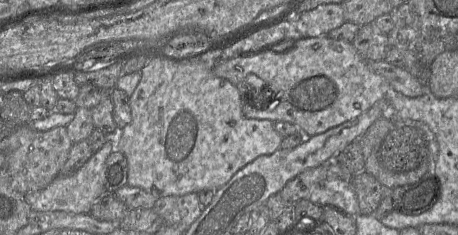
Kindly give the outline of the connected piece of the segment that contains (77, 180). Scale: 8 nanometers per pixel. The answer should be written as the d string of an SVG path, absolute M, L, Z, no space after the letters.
M109 138L101 149L78 170L71 174L61 174L46 188L27 193L26 201L33 211L64 211L74 214L90 213L94 203L105 193L105 164L109 155L116 149L116 139Z

